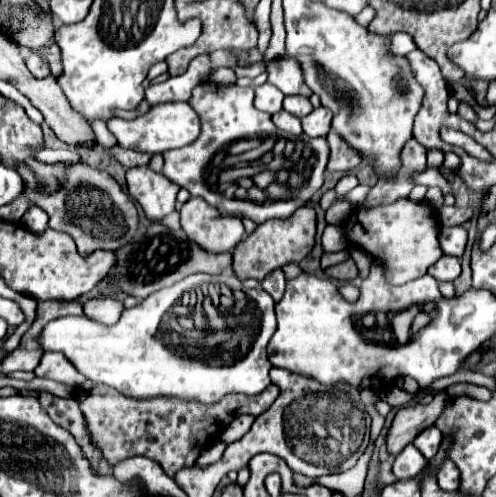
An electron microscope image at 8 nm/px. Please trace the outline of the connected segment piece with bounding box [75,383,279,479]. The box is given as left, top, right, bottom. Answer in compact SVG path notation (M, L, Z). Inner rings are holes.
M93 383L91 387L81 385L75 391L75 399L85 417L89 439L111 465L117 465L119 461L129 459L129 457L143 455L143 457L157 461L171 479L177 469L195 465L203 447L207 447L211 439L213 425L215 425L215 435L217 435L219 429L225 429L235 419L235 415L247 413L247 415L257 417L271 407L277 395L279 395L279 389L275 385L269 385L259 395L253 395L253 397L231 395L207 407L199 403L183 403L183 401L171 401L171 399L135 401L99 383Z

